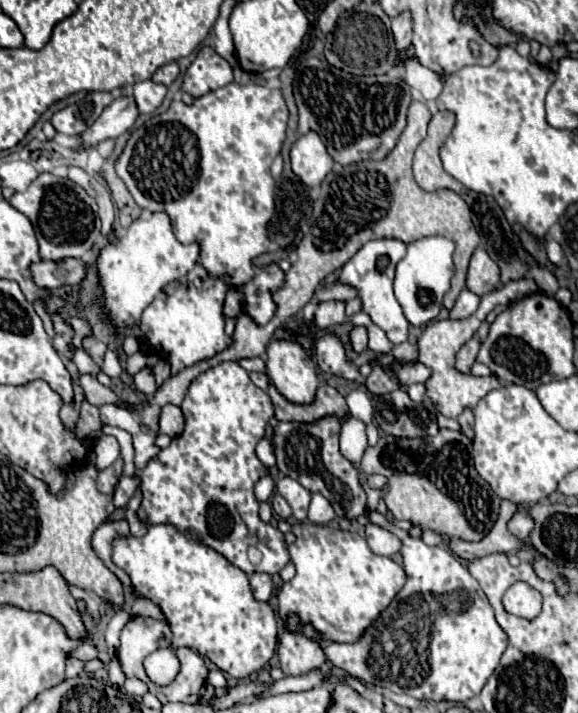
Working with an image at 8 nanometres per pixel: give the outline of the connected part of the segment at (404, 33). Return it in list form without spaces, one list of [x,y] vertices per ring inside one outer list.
[[[404,10],[396,18],[392,18],[392,32],[396,38],[396,46],[398,46],[400,54],[404,56],[404,50],[412,40],[412,14],[408,10]]]

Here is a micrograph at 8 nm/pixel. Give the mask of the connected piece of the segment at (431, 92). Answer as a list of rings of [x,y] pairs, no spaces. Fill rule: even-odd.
[[[408,60],[400,66],[404,70],[404,82],[408,82],[410,88],[418,90],[422,94],[422,98],[426,100],[436,100],[438,94],[444,88],[442,76],[424,68],[420,62],[416,60]]]

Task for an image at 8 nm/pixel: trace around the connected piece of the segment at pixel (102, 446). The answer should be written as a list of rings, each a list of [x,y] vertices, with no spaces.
[[[100,436],[96,440],[96,468],[98,470],[112,466],[118,456],[120,456],[120,446],[114,436]]]

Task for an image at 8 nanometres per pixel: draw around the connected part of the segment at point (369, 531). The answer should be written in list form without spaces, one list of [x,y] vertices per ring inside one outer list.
[[[372,522],[366,524],[366,542],[374,554],[392,556],[394,552],[400,550],[400,540],[386,528],[372,524]]]

